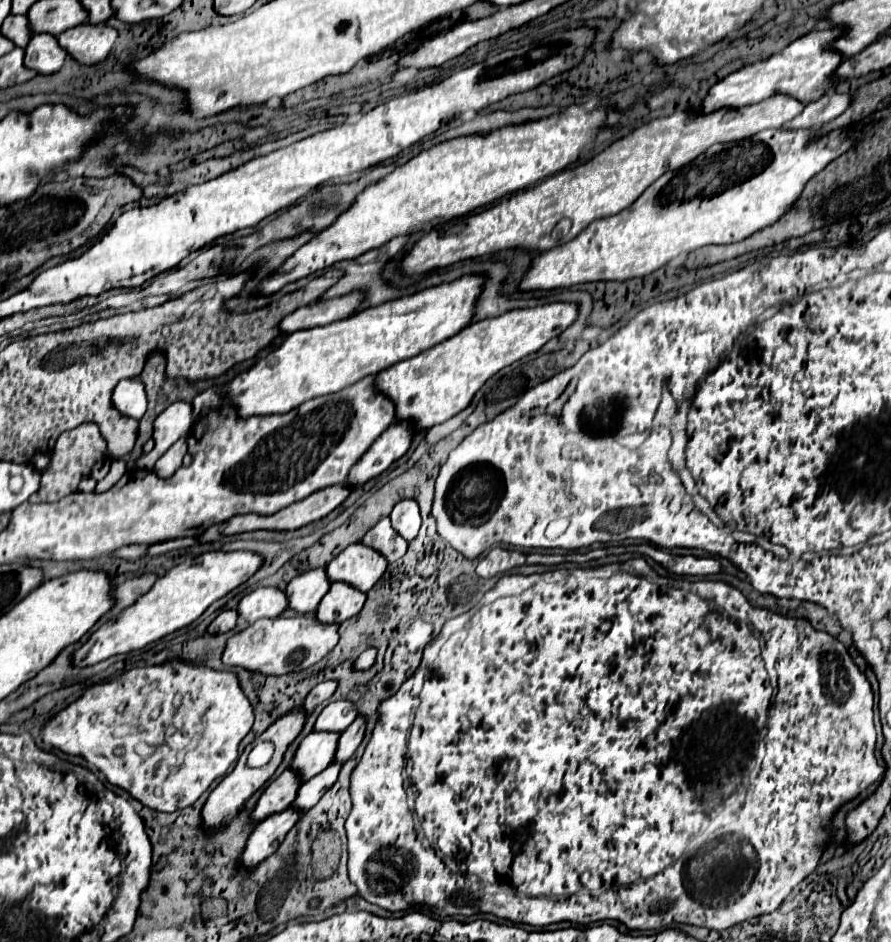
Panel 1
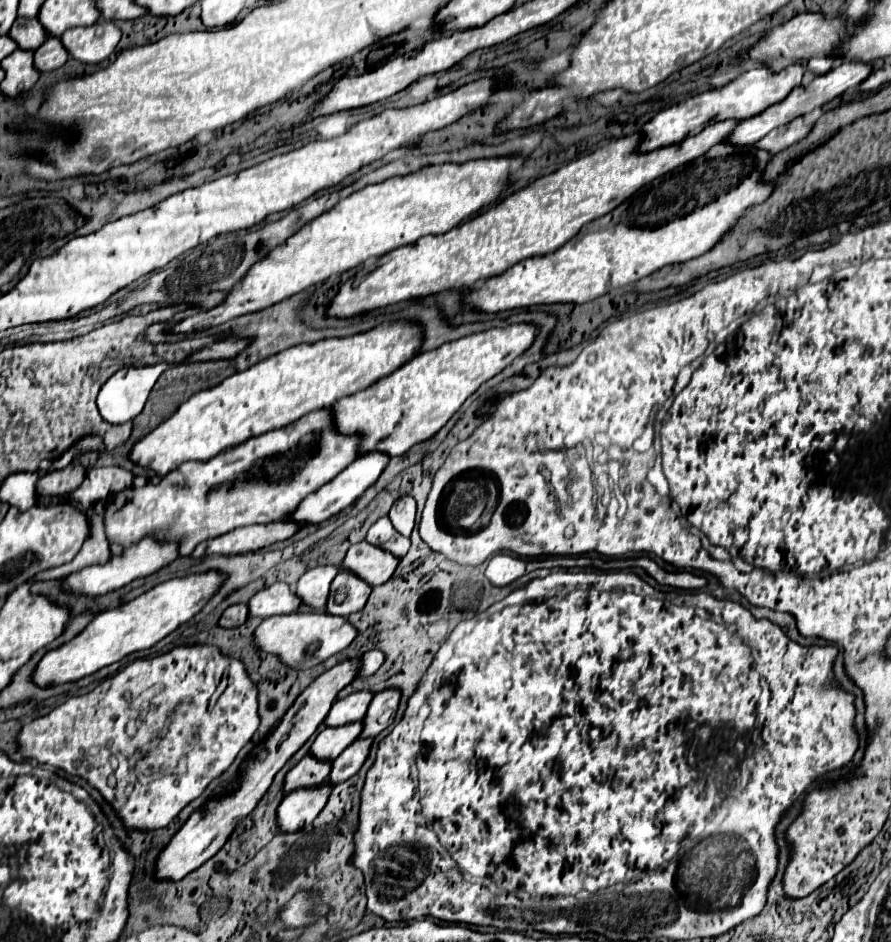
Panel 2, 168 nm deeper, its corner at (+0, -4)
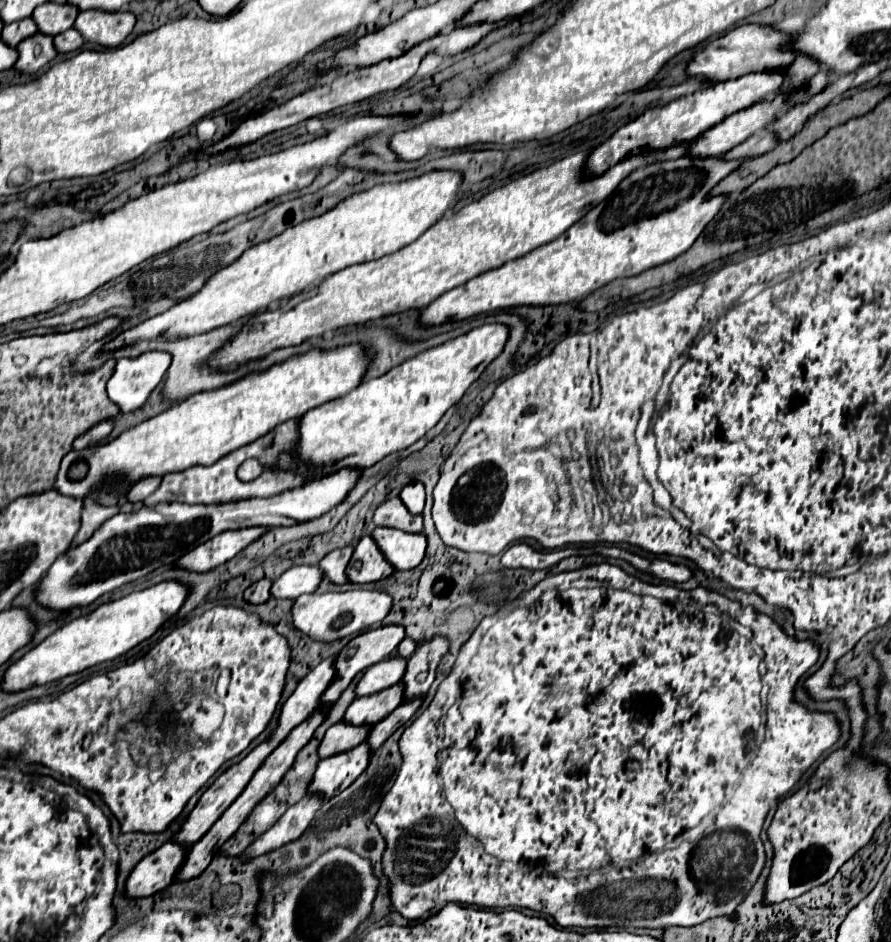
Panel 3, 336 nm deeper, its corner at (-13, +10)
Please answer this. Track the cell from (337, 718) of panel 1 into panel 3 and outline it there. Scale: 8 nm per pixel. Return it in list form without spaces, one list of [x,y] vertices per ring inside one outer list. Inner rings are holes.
[[[399,656],[373,664],[371,668],[367,668],[363,678],[359,680],[357,696],[371,696],[371,694],[377,694],[377,692],[397,684],[403,678],[405,668],[407,668],[407,660],[399,658]]]

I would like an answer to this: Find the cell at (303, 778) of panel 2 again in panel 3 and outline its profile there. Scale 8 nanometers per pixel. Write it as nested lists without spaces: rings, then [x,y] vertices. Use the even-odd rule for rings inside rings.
[[[345,720],[337,722],[327,730],[327,736],[323,738],[323,744],[319,746],[319,758],[329,758],[333,754],[345,752],[355,748],[357,744],[367,740],[371,726],[351,726]]]

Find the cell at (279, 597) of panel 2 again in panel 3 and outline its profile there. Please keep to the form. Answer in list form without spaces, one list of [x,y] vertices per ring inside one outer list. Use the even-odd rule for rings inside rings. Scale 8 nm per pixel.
[[[293,566],[273,582],[271,594],[275,598],[299,598],[301,594],[315,592],[323,580],[319,566]]]

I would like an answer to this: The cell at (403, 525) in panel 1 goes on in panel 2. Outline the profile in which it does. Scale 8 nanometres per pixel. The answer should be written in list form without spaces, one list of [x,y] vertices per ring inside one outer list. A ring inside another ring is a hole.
[[[402,496],[390,510],[388,518],[394,528],[402,536],[410,536],[414,530],[414,516],[416,516],[416,500],[412,496]]]

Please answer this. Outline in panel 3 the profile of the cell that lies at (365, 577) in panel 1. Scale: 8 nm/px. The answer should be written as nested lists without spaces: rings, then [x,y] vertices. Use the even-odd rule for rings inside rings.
[[[375,528],[373,538],[397,570],[413,570],[425,556],[427,536],[423,532],[413,534],[397,528]]]

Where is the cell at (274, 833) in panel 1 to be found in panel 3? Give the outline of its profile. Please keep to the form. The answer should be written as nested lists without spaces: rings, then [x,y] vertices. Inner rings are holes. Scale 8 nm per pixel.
[[[365,742],[347,752],[323,758],[307,792],[315,792],[315,788],[319,788],[319,792],[323,792],[323,796],[327,798],[343,792],[367,768],[369,758],[371,748]]]

